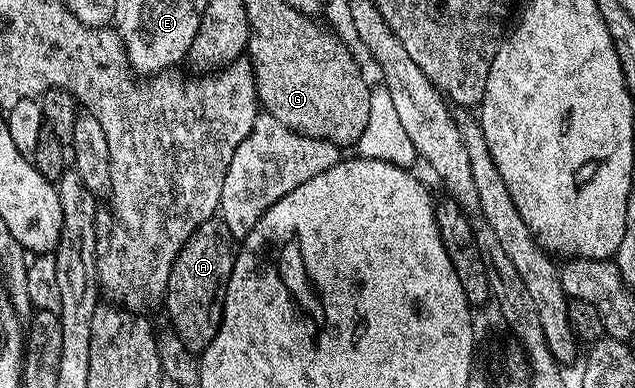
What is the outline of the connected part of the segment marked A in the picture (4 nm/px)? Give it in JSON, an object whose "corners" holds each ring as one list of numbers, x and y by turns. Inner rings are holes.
{"corners":[[219,217,205,221,190,235,170,271,165,296,173,332,178,331,179,327,211,327,211,319,215,319,215,311,218,310,211,299,219,294,219,283,232,276,227,267,233,267,236,254,230,231]]}

